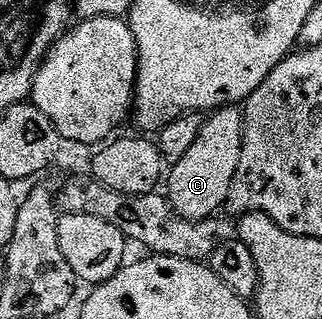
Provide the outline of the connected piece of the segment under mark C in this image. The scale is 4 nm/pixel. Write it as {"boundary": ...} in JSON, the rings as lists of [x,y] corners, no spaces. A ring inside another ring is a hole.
{"boundary":[[[220,108],[204,121],[193,148],[185,152],[180,162],[170,167],[165,178],[166,197],[171,207],[182,216],[198,220],[218,215],[224,209],[233,176],[237,176],[237,164],[241,164],[243,147],[243,116],[238,109]]]}

